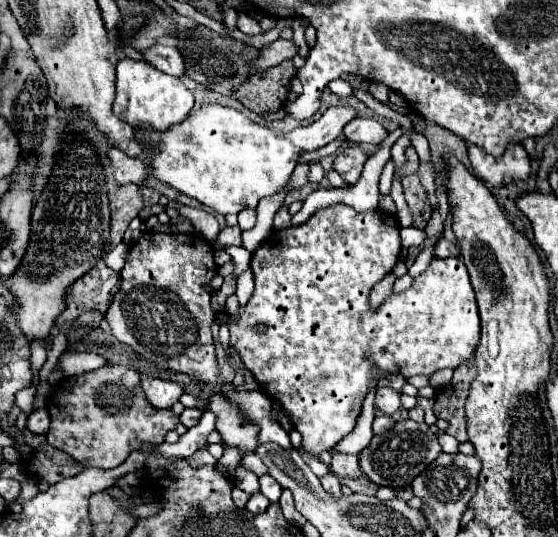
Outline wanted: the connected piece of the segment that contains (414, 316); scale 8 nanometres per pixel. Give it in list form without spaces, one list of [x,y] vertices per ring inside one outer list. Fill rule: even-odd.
[[[334,204],[334,206],[328,206],[324,210],[318,210],[316,214],[310,216],[310,220],[306,224],[300,224],[298,228],[296,226],[290,226],[286,230],[274,230],[266,240],[264,244],[252,254],[252,272],[254,272],[254,282],[256,282],[256,288],[254,288],[254,294],[250,296],[248,304],[244,308],[240,308],[238,316],[236,318],[222,318],[222,312],[214,316],[214,320],[218,324],[226,324],[230,328],[230,346],[238,352],[238,356],[242,358],[244,366],[254,372],[262,392],[266,396],[270,396],[274,402],[280,402],[284,406],[284,410],[292,416],[292,422],[294,422],[294,428],[302,434],[302,446],[304,450],[308,450],[310,454],[320,454],[324,450],[330,450],[332,446],[336,446],[348,432],[352,432],[354,424],[356,424],[356,418],[360,416],[360,410],[362,410],[362,402],[366,398],[366,394],[376,388],[376,382],[378,382],[378,368],[380,370],[386,370],[388,374],[402,374],[402,376],[414,376],[414,374],[424,374],[424,376],[430,376],[434,374],[436,370],[442,370],[442,368],[458,368],[458,364],[466,362],[472,354],[474,354],[474,348],[478,346],[478,340],[480,340],[480,320],[478,320],[478,306],[476,306],[476,298],[474,298],[474,290],[472,290],[472,284],[470,284],[470,278],[468,278],[468,270],[466,266],[462,264],[460,258],[444,258],[444,260],[438,260],[434,258],[430,262],[430,266],[418,276],[414,278],[412,286],[400,294],[392,294],[378,310],[370,310],[370,302],[368,302],[368,296],[370,296],[370,290],[376,282],[380,282],[386,274],[390,274],[390,270],[396,266],[396,260],[398,260],[398,252],[400,252],[400,228],[398,228],[398,220],[392,216],[392,224],[386,216],[386,212],[382,210],[374,210],[374,212],[356,212],[354,208],[346,206],[346,204]],[[256,326],[264,326],[266,330],[264,332],[258,332]],[[364,356],[370,356],[370,360],[366,360]]]

